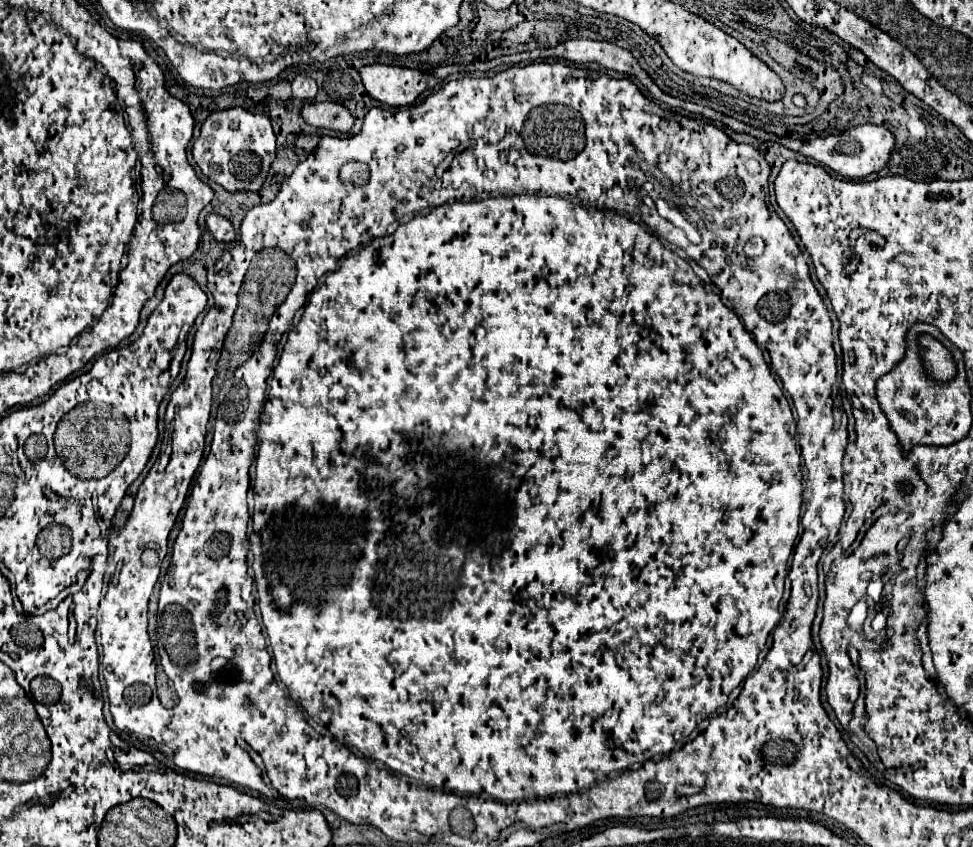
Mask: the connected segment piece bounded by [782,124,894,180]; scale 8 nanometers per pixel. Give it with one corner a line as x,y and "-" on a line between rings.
863,124
847,129
844,134
830,134
826,138
816,138
810,142
792,142
790,138
784,138
782,144
788,148
794,148
796,152
805,157
816,160
822,166
832,168
840,176
854,180
854,178
864,178
868,174
876,174
888,164
890,154
894,150
894,136
884,126

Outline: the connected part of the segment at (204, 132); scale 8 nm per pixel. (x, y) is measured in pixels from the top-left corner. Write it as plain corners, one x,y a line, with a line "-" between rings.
244,108
212,112
202,124
200,136
192,146
192,156
204,176
228,192
258,192
276,158
276,136
268,116
252,114

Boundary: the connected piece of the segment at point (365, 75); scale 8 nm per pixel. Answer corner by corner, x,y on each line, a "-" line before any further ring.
372,64
360,68
360,76
364,82
366,92
392,108
410,106
414,100
440,84
440,80
432,72
420,72
400,66
386,66
386,64

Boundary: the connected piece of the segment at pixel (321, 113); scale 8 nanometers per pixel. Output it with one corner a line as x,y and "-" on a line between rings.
308,102
302,108
302,118
316,128
328,128
342,134
348,134
354,126
350,110
336,102

